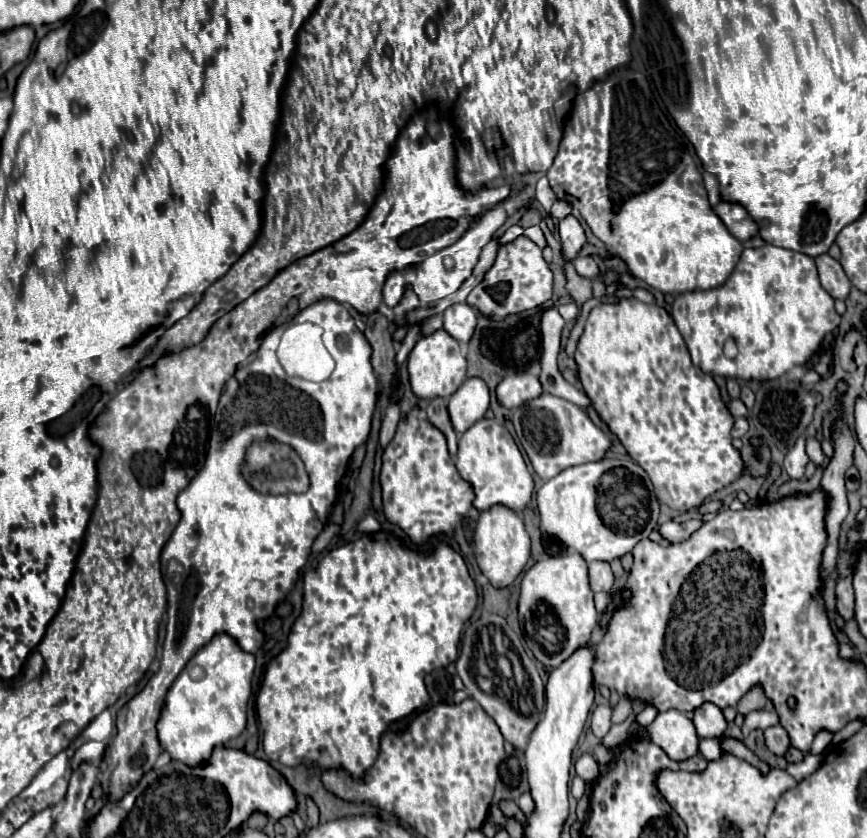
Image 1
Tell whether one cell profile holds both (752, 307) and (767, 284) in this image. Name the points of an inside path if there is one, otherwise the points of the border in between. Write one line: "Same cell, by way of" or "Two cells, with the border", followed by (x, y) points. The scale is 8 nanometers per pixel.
Same cell, by way of (754, 304)

